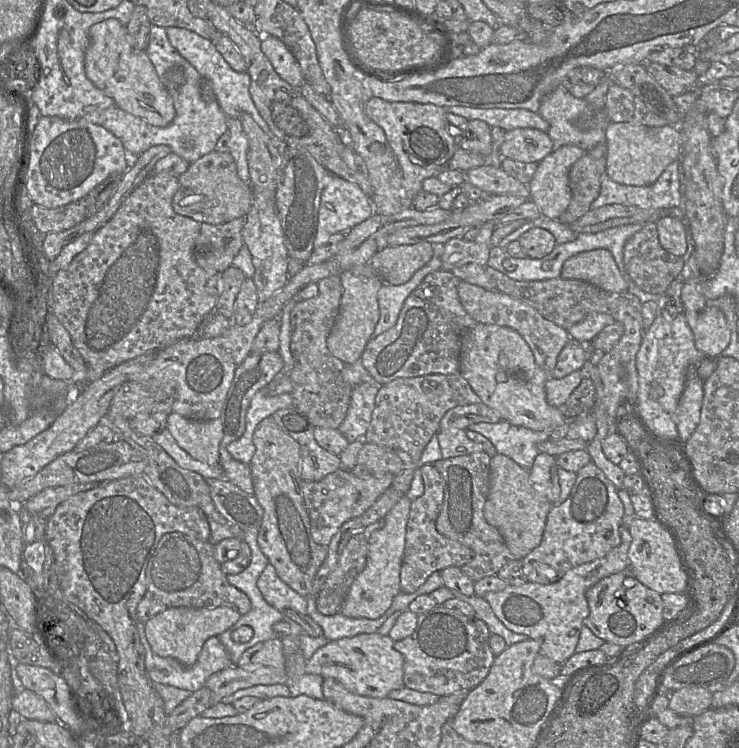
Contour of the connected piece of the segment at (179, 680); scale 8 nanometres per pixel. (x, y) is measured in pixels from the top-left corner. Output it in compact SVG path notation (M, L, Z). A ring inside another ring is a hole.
M137 621L137 630L139 633L140 641L145 649L145 666L147 670L148 678L151 682L162 683L190 692L195 692L196 690L205 686L206 680L213 674L229 667L232 665L232 661L227 653L225 647L219 640L218 636L212 636L208 638L198 655L197 661L191 667L183 667L177 660L170 657L161 657L153 652L146 634L144 623Z

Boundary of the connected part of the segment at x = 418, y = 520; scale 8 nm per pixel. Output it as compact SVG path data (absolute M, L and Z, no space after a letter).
M431 464L420 467L420 472L424 483L424 493L410 505L400 571L400 590L403 593L415 592L432 573L440 572L448 567L461 568L474 556L470 548L447 538L436 530L435 524L444 498L443 479L439 471Z

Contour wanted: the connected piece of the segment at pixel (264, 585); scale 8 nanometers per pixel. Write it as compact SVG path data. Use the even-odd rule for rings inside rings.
M268 563L259 576L257 587L265 601L277 610L282 612L291 608L298 613L307 614L307 598L283 582L272 564Z

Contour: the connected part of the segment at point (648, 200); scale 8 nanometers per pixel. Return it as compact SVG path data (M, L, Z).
M680 161L669 164L655 182L647 186L630 186L613 181L603 172L600 177L600 194L591 209L620 204L641 209L671 209L682 203Z

